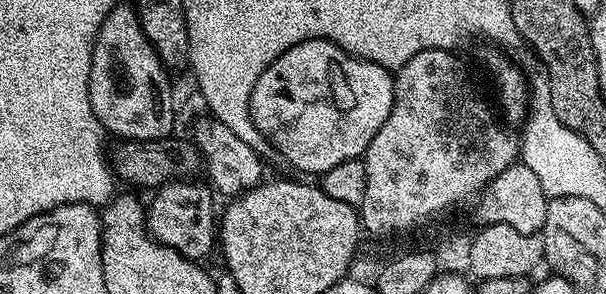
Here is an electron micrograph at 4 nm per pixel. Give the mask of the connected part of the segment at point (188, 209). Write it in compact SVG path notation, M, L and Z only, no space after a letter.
M178 178L161 185L152 193L153 201L147 204L147 227L150 236L157 243L183 254L188 260L204 261L204 256L215 248L215 212L213 216L213 196L215 192L208 183L200 184L197 178Z

